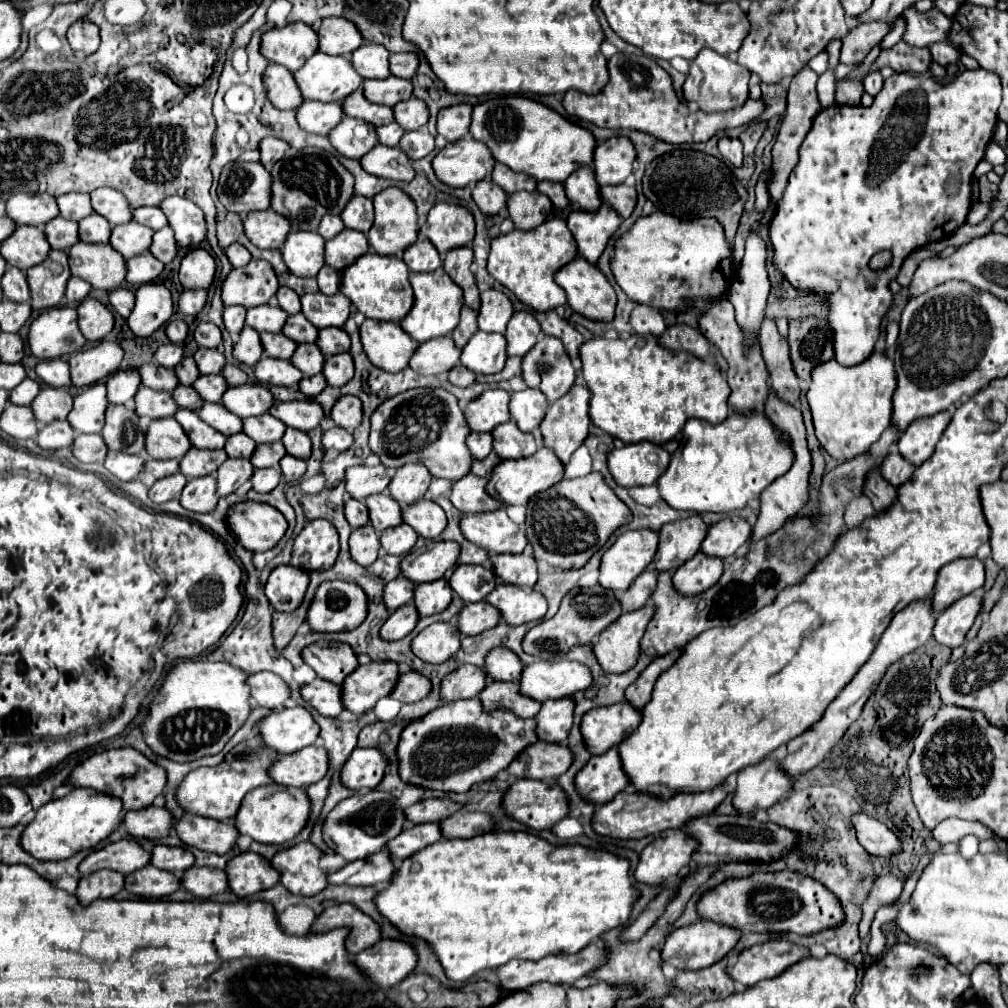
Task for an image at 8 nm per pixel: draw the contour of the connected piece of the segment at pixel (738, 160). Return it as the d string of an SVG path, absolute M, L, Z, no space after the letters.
M722 137L718 141L718 149L724 159L728 159L734 167L742 165L742 143L738 137Z

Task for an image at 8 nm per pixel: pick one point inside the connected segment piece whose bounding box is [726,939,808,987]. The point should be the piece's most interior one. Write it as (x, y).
(765, 961)

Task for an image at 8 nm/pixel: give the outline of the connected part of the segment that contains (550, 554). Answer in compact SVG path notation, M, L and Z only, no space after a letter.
M600 473L562 479L526 505L526 535L534 547L536 561L546 561L560 569L580 569L618 527L630 521L630 509L608 489Z

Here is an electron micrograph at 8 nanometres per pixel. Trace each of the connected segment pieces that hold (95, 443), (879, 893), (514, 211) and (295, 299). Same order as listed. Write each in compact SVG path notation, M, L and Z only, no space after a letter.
M78 435L72 443L72 453L82 463L102 463L106 451L108 449L100 435Z
M886 875L886 877L876 879L876 885L872 887L872 893L862 903L862 921L860 921L860 937L862 939L870 931L870 923L874 919L876 909L896 901L902 893L902 887L904 887L904 879L900 879L896 875Z
M512 193L508 197L508 215L516 229L532 229L544 223L552 211L552 203L542 193Z
M280 287L278 293L276 293L276 299L278 299L278 305L288 313L288 315L294 315L294 313L300 313L300 297L296 291L288 289L288 287Z

